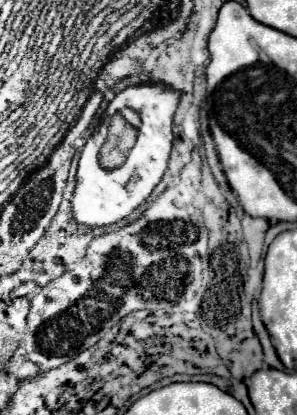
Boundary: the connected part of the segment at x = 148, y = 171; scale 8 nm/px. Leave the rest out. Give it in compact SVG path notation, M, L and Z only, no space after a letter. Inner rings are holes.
M140 85L140 87L126 87L120 91L114 101L110 101L106 109L106 117L112 117L116 111L130 107L142 119L142 133L136 139L126 163L118 169L104 169L98 163L98 153L106 141L108 125L100 123L100 127L92 133L86 141L78 171L76 171L76 187L72 193L72 221L84 229L88 227L106 227L126 219L136 207L140 207L152 193L152 189L160 183L172 149L172 117L178 105L180 93L168 91L164 85Z

